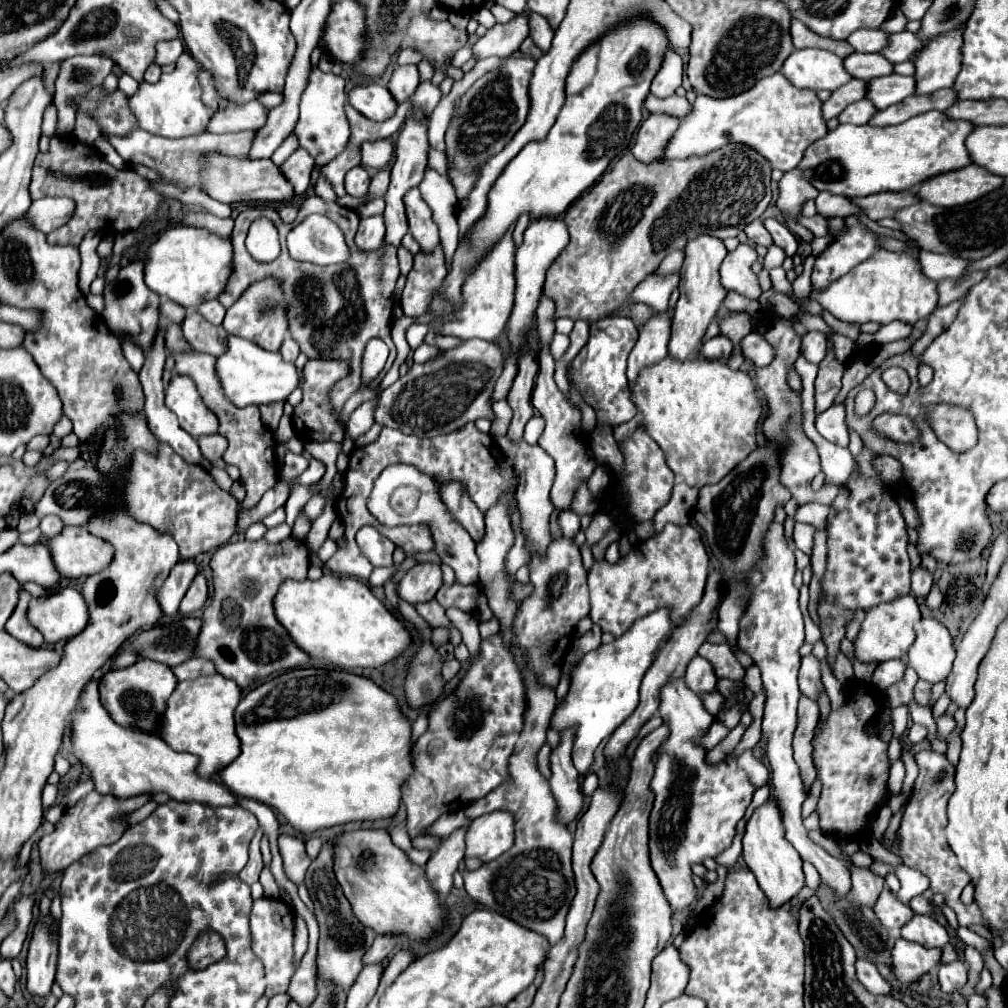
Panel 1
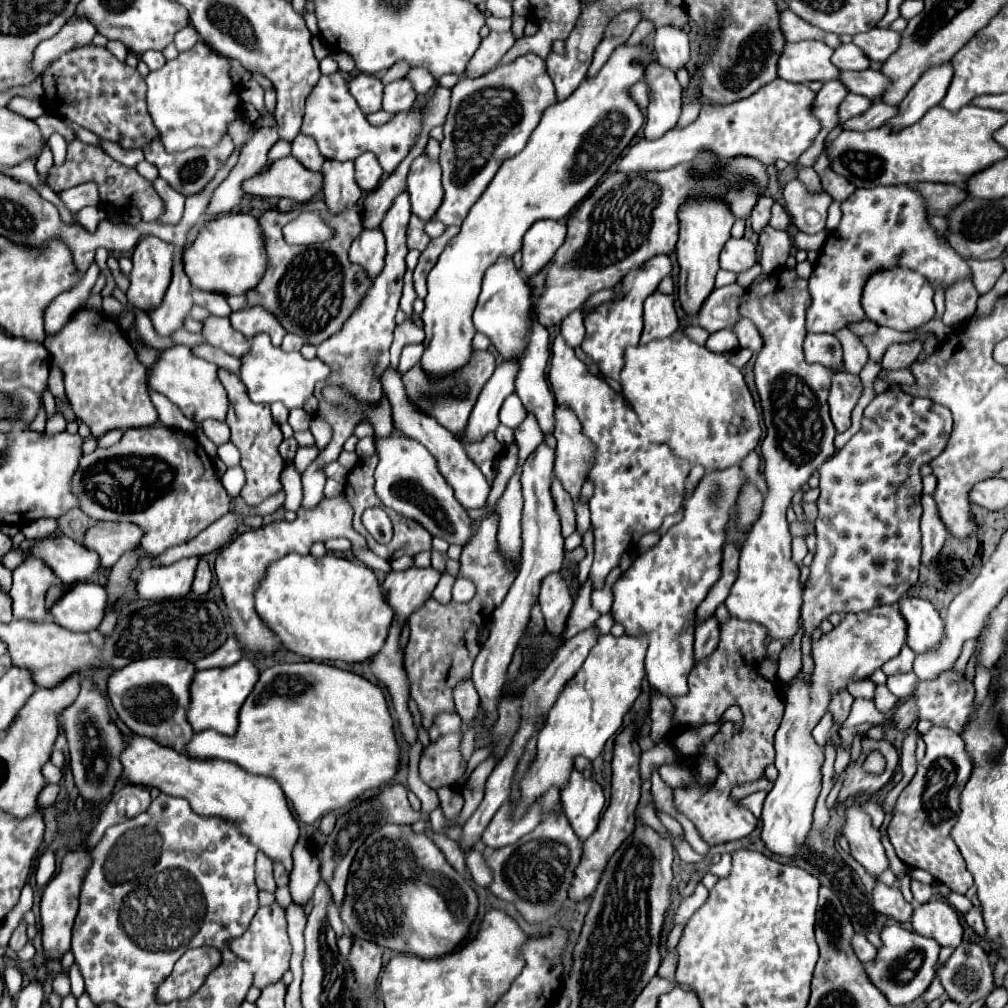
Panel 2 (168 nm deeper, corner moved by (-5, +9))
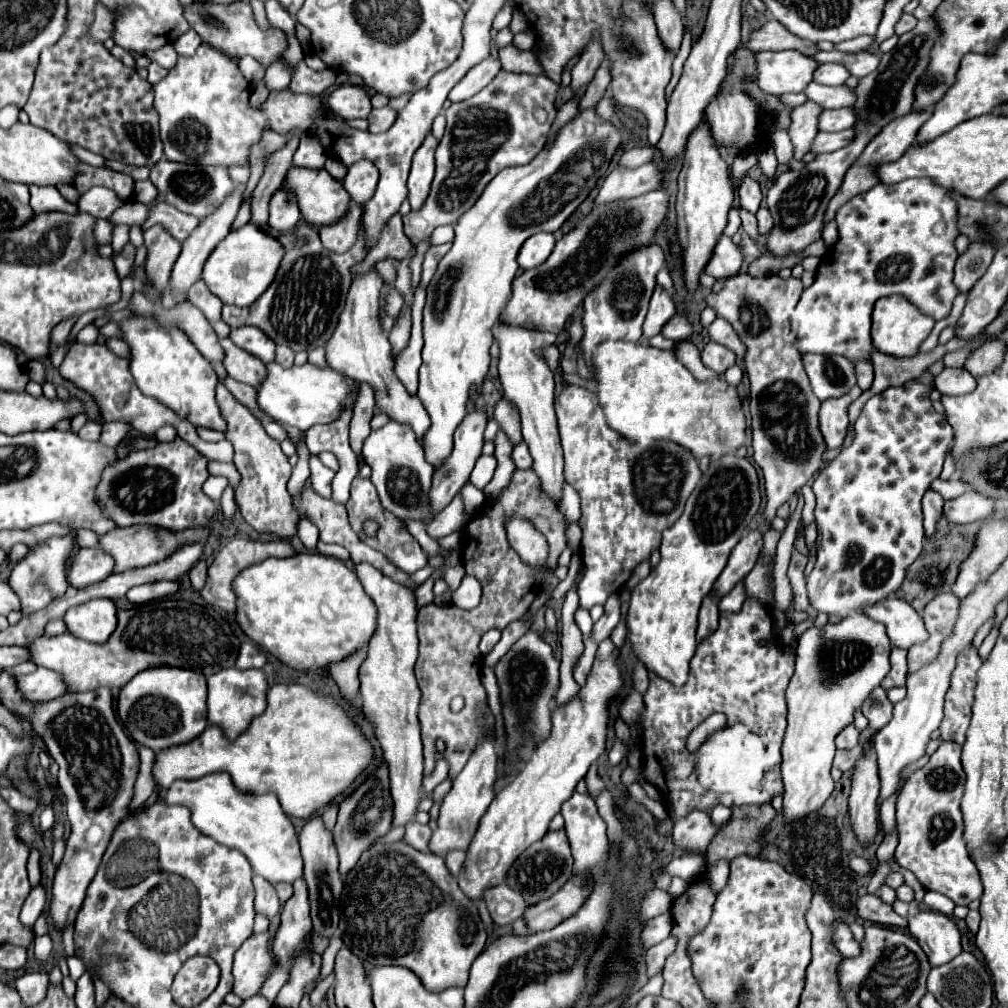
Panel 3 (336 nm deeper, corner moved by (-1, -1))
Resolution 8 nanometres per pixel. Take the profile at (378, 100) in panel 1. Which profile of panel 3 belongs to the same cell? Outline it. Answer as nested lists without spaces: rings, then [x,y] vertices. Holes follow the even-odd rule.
[[[343,84],[335,92],[331,92],[327,96],[327,106],[335,110],[335,114],[341,116],[343,120],[367,118],[371,112],[367,90],[361,86],[353,86],[353,84]]]

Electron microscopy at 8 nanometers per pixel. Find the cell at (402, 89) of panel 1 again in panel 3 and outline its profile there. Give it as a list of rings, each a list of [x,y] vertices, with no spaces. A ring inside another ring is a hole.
[[[385,106],[385,108],[379,108],[379,110],[371,110],[371,114],[369,114],[369,132],[371,134],[381,134],[381,132],[387,132],[389,128],[391,128],[391,124],[395,122],[395,118],[397,118],[397,112],[395,110],[391,110],[389,106]]]

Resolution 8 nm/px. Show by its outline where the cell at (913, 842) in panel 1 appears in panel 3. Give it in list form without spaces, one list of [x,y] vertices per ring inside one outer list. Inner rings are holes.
[[[941,742],[929,762],[915,770],[897,796],[897,850],[895,860],[901,868],[913,872],[925,890],[945,894],[959,906],[969,906],[981,898],[983,884],[963,842],[961,796],[965,772],[961,768],[961,744]]]

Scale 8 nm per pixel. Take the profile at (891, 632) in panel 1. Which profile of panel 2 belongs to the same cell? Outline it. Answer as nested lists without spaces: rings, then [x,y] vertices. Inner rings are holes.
[[[875,606],[867,612],[857,612],[857,614],[845,614],[841,624],[835,626],[831,632],[823,634],[819,640],[813,642],[813,660],[815,660],[815,670],[813,670],[813,680],[807,684],[803,676],[795,676],[787,688],[785,694],[785,716],[783,722],[775,734],[775,766],[777,766],[777,780],[773,782],[771,792],[767,792],[765,802],[763,802],[763,812],[761,812],[761,842],[765,848],[781,858],[793,858],[801,852],[801,846],[805,842],[805,836],[811,826],[811,814],[815,800],[821,790],[821,764],[823,764],[823,748],[815,744],[811,730],[819,722],[819,718],[827,712],[829,706],[829,694],[833,690],[841,690],[847,686],[849,680],[859,680],[871,676],[873,670],[881,668],[887,660],[897,656],[901,648],[905,646],[907,640],[907,622],[903,620],[903,614],[899,612],[899,606]]]

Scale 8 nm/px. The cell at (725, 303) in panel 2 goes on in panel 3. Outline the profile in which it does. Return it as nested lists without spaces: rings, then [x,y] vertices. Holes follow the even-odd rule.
[[[673,316],[671,318],[671,322],[667,322],[667,326],[663,326],[663,330],[661,330],[661,336],[665,336],[665,338],[671,338],[671,340],[681,340],[681,338],[687,338],[687,336],[691,336],[693,334],[693,328],[691,328],[691,324],[689,324],[689,320],[687,318],[683,318],[683,316]]]

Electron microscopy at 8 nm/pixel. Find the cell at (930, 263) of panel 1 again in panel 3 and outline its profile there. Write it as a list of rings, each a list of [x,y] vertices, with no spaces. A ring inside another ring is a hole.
[[[913,178],[891,186],[877,184],[865,194],[851,198],[835,218],[839,224],[837,244],[821,258],[813,286],[803,290],[803,296],[791,314],[791,344],[805,354],[839,354],[851,362],[871,362],[871,312],[879,298],[893,294],[905,296],[933,320],[947,318],[957,296],[953,266],[959,256],[955,250],[955,238],[959,236],[955,222],[957,210],[951,194],[951,188],[943,188],[929,178]]]

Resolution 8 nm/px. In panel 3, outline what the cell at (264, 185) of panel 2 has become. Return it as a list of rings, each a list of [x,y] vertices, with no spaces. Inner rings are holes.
[[[291,166],[289,174],[287,174],[287,188],[297,194],[299,210],[303,214],[303,220],[309,222],[311,226],[325,226],[325,224],[337,222],[339,218],[343,218],[343,214],[347,214],[347,204],[351,202],[343,184],[339,180],[331,178],[331,174],[323,168],[321,170],[311,170],[311,168]]]

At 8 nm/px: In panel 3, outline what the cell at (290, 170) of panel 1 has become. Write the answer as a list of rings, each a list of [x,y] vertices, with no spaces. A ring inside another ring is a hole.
[[[303,132],[299,148],[293,156],[293,164],[295,166],[305,166],[305,168],[323,168],[325,160],[327,160],[327,150],[323,150],[323,146],[315,138],[315,134]]]

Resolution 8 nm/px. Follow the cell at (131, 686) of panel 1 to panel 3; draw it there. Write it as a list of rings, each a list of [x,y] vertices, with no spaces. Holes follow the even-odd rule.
[[[175,666],[147,668],[121,688],[117,712],[131,738],[153,752],[191,742],[207,728],[207,678]]]

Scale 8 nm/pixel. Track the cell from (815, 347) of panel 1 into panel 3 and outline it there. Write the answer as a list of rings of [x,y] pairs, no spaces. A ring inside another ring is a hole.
[[[805,354],[803,364],[811,380],[811,388],[821,402],[827,398],[841,398],[857,384],[855,366],[843,356]]]

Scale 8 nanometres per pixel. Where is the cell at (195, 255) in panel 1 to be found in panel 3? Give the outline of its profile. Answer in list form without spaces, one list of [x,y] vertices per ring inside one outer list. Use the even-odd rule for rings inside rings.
[[[245,224],[243,228],[231,232],[219,246],[211,252],[205,268],[203,280],[207,282],[209,290],[221,298],[223,304],[235,306],[251,306],[267,290],[267,286],[275,278],[275,270],[279,270],[279,262],[283,260],[283,246],[275,236],[267,236],[255,224]]]

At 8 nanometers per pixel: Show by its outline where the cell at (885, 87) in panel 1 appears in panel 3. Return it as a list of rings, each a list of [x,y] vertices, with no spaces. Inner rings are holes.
[[[811,82],[803,92],[807,100],[819,104],[821,108],[845,108],[845,106],[853,106],[855,102],[853,90],[845,86],[823,86]]]

